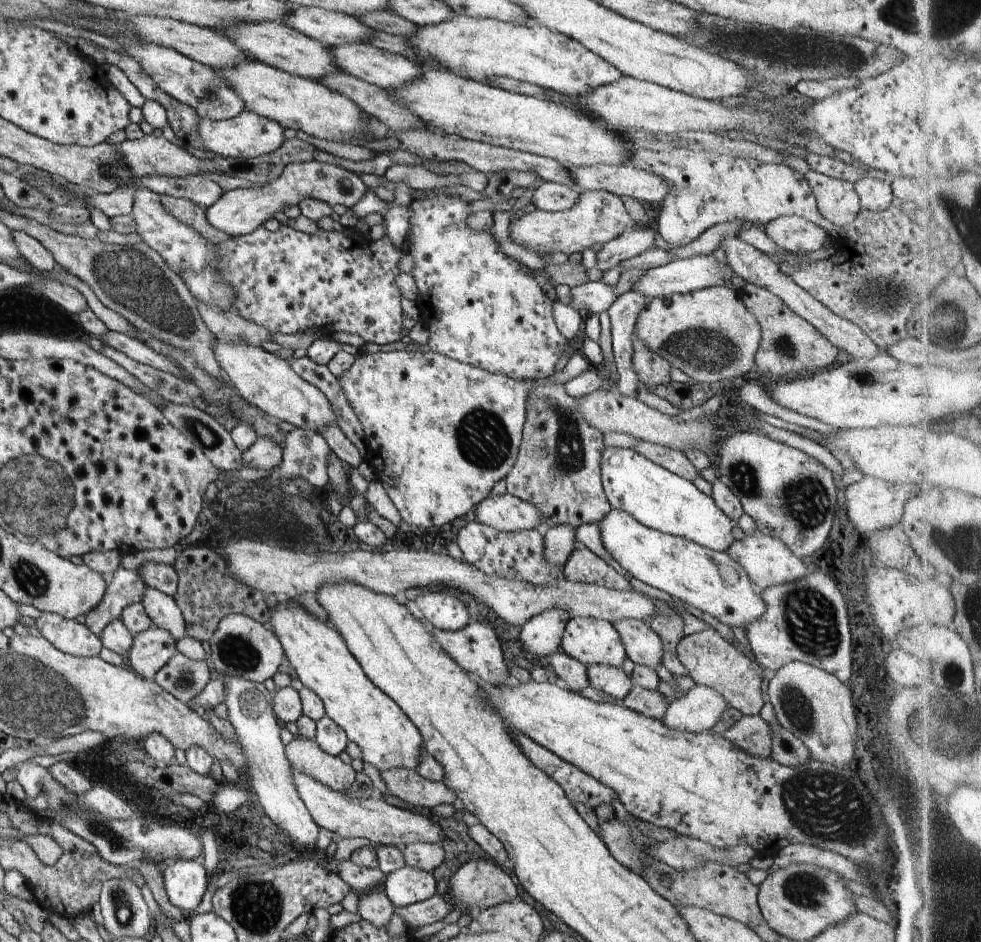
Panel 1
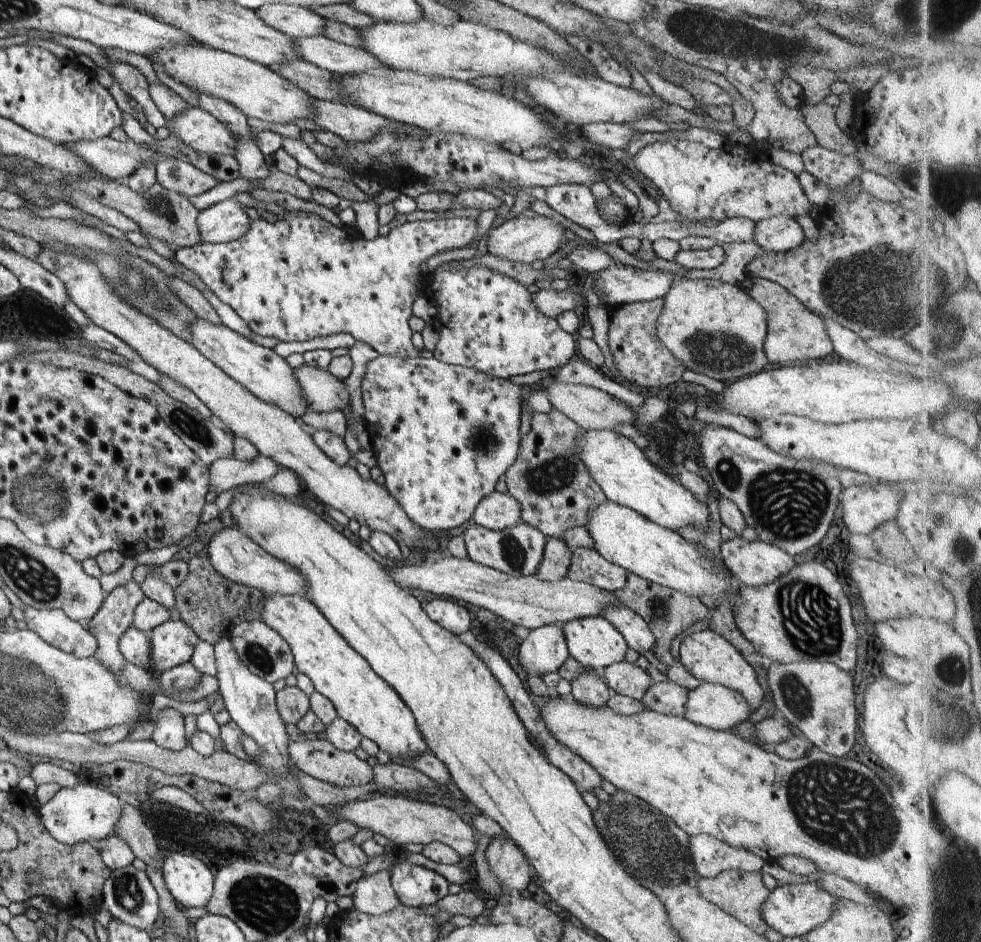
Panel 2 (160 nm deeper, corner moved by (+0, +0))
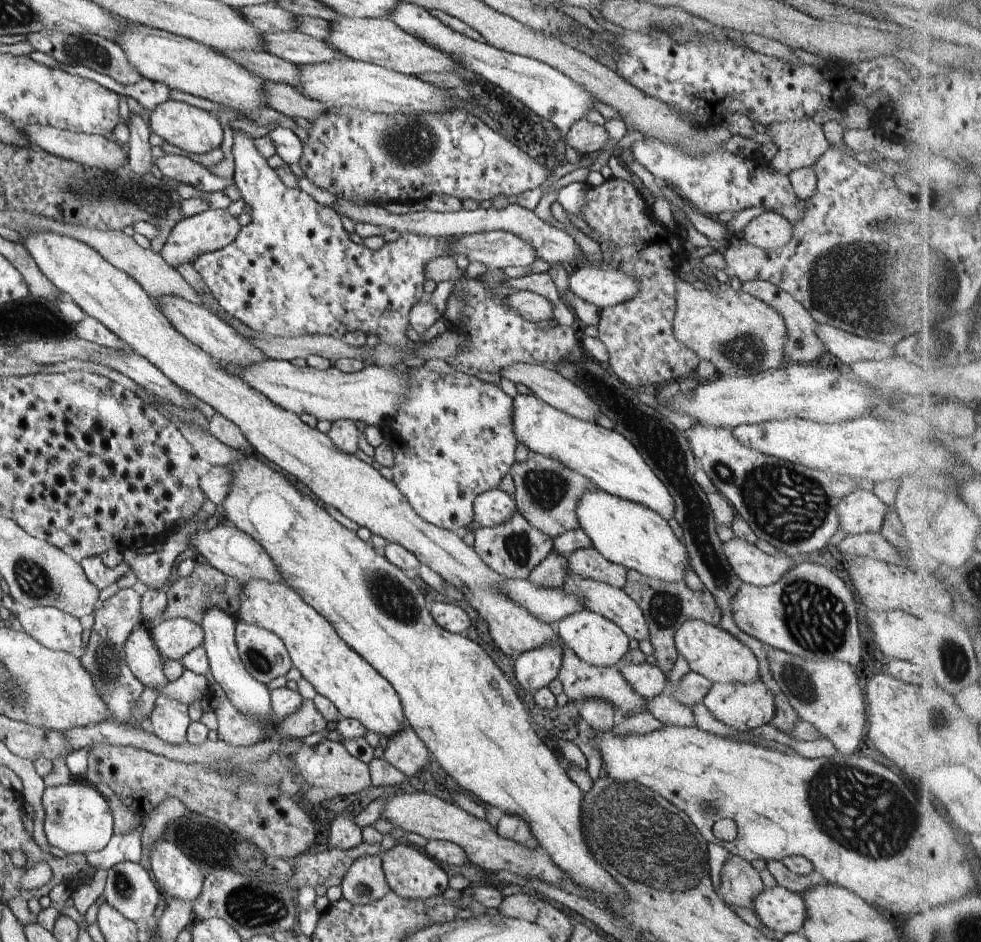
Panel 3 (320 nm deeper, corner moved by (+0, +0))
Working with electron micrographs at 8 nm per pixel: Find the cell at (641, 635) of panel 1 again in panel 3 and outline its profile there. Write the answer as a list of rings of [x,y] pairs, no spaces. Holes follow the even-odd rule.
[[[569,572],[562,590],[565,590],[566,594],[581,596],[582,603],[588,611],[612,621],[628,639],[649,639],[649,629],[642,610],[623,589]]]

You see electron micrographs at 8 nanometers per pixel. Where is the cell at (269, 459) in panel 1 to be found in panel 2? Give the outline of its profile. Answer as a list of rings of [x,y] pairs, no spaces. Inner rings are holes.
[[[260,454],[252,462],[234,457],[218,459],[209,465],[209,490],[214,490],[218,496],[234,486],[267,483],[277,472],[278,465]]]

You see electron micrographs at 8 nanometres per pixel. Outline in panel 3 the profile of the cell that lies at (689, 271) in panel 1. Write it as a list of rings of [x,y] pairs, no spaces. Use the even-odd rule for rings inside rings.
[[[579,264],[568,278],[569,288],[578,298],[593,303],[601,310],[624,304],[638,296],[640,280],[614,268],[594,268]]]

